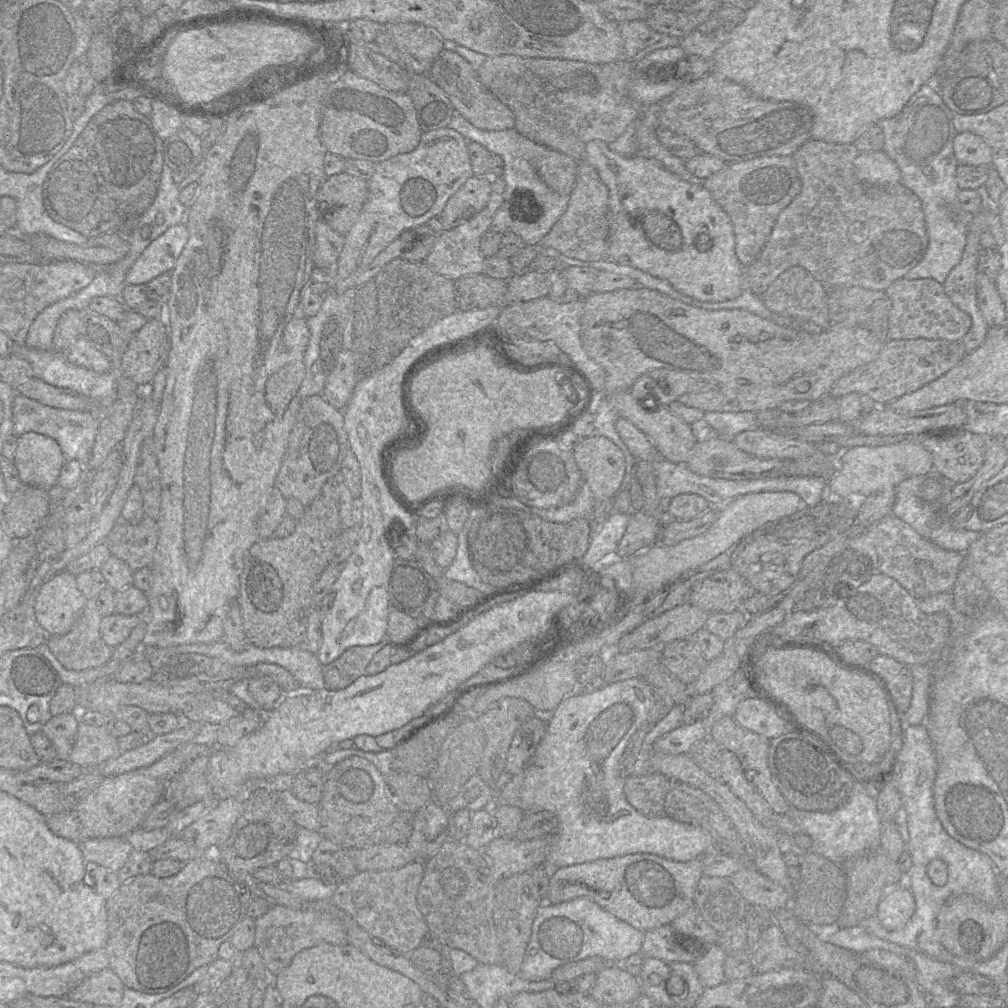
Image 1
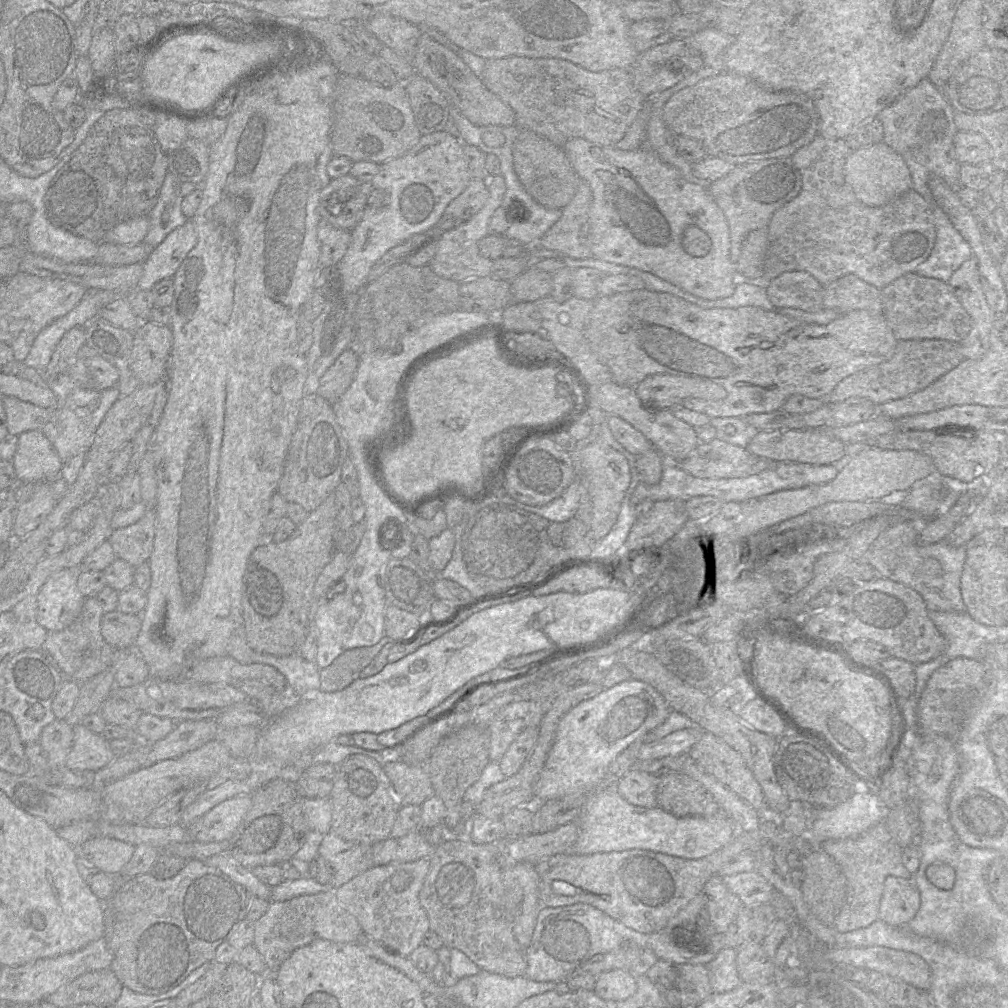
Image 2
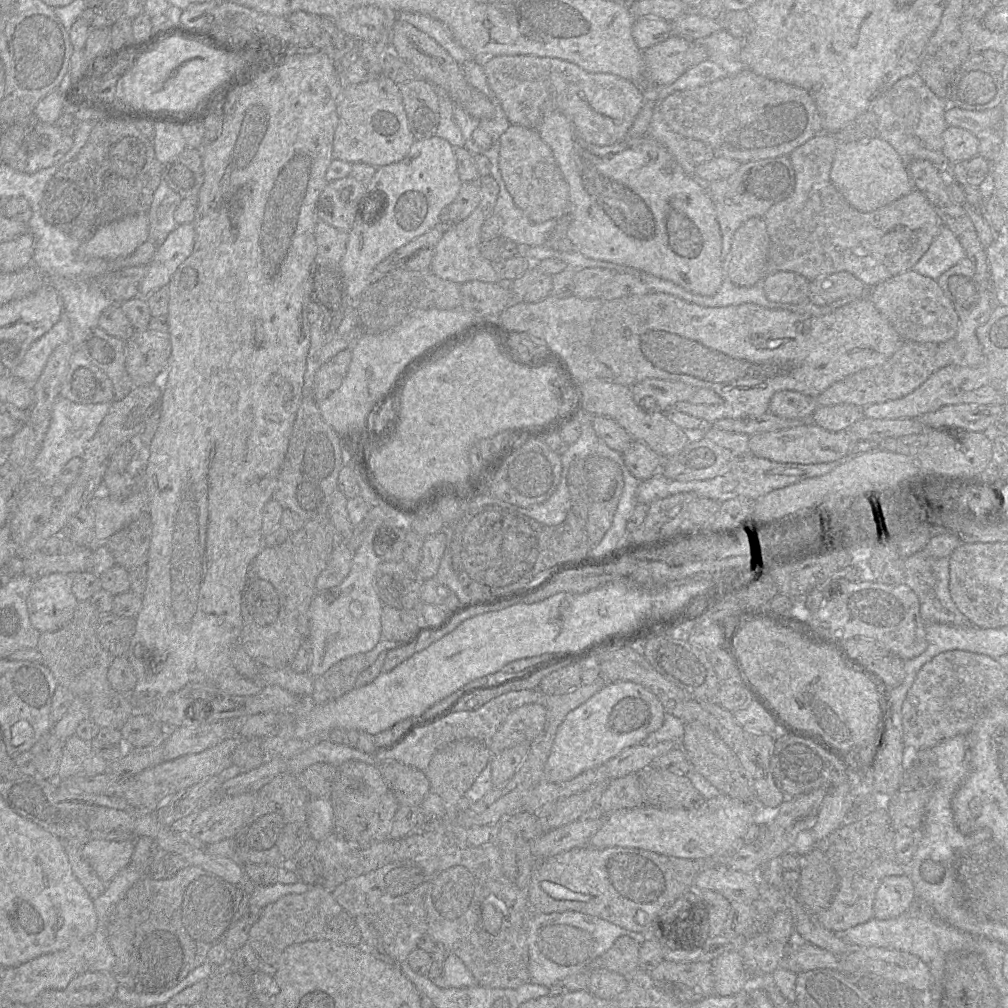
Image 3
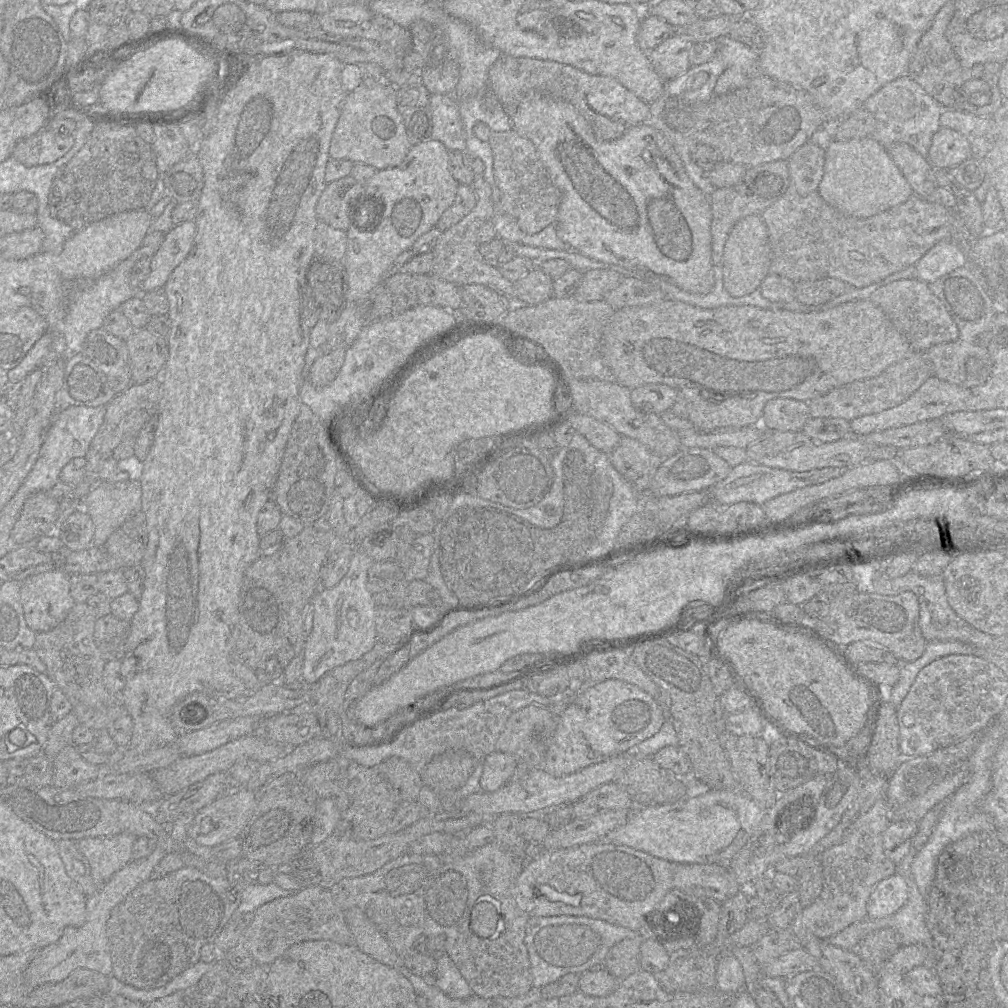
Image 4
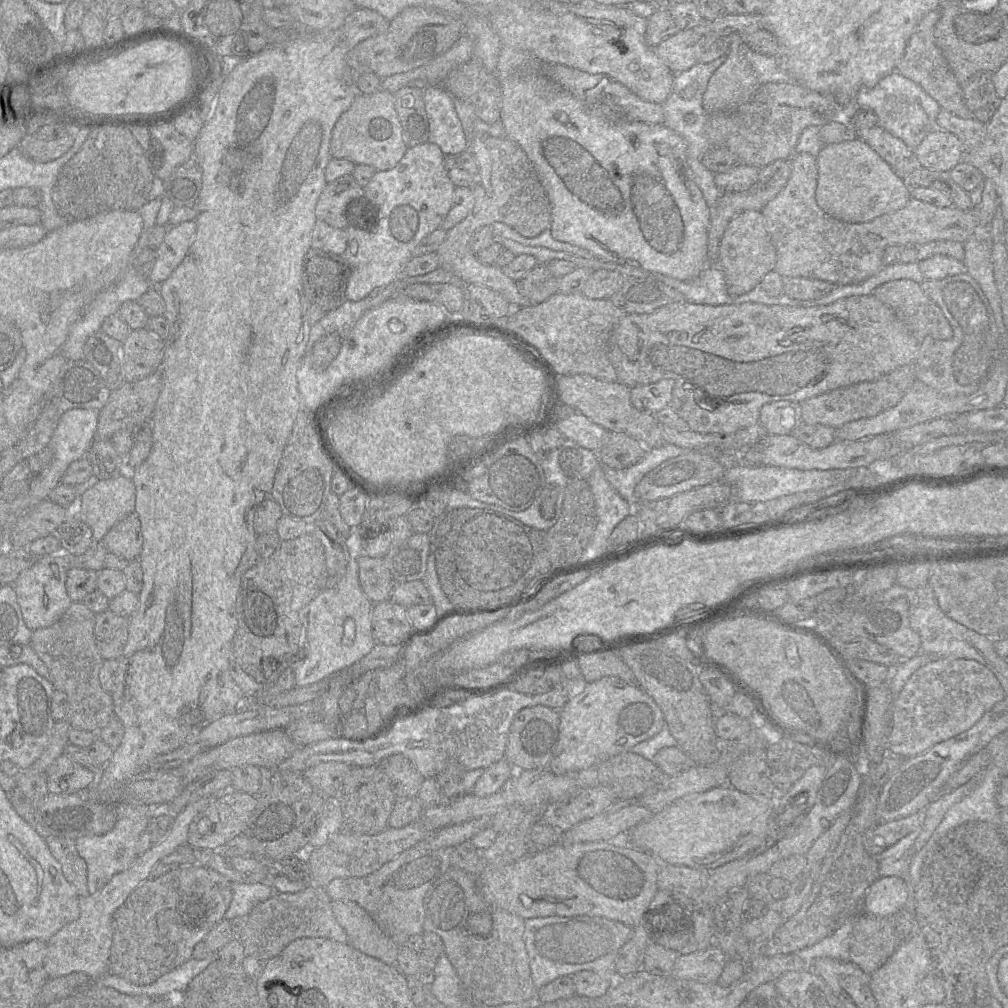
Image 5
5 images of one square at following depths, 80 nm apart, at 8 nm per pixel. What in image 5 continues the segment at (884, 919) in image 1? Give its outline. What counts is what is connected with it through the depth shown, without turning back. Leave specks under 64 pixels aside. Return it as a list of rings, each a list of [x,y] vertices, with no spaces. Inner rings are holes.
[[[880,876],[865,895],[863,911],[876,916],[889,916],[909,904],[912,904],[912,897],[902,878]]]

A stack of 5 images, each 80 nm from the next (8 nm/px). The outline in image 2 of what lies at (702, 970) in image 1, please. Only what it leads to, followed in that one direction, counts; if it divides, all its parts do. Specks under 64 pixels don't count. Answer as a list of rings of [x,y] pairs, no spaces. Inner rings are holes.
[[[728,947],[720,950],[706,966],[714,993],[731,991],[742,983],[737,970],[736,949]]]

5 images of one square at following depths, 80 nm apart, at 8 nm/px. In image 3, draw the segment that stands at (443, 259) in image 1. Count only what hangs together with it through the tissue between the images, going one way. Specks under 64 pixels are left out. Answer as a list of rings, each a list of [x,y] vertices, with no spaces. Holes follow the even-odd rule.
[[[491,175],[479,177],[478,185],[481,191],[481,200],[477,208],[460,223],[443,232],[433,247],[434,256],[430,264],[430,271],[439,278],[452,281],[456,284],[463,284],[473,280],[493,283],[501,282],[494,263],[485,259],[480,252],[481,227],[494,213],[499,185]]]

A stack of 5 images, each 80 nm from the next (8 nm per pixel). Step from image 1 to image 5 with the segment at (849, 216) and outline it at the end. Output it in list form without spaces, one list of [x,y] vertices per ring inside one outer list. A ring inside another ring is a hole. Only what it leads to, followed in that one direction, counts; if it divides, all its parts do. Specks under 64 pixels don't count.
[[[807,152],[794,153],[790,162],[791,174],[786,185],[761,210],[765,228],[777,251],[774,270],[782,277],[816,278],[836,285],[858,284],[885,267],[882,258],[887,247],[939,240],[963,243],[974,233],[980,221],[977,206],[970,210],[955,206],[937,207],[911,197],[902,209],[869,222],[843,222],[825,213],[816,202],[816,156]]]

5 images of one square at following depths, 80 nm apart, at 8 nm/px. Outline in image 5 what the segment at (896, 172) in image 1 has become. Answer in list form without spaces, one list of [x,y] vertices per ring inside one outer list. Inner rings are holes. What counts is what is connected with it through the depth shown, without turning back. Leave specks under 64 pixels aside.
[[[859,138],[824,145],[816,161],[816,202],[825,213],[843,222],[869,222],[902,209],[911,198],[911,188],[875,150]]]

